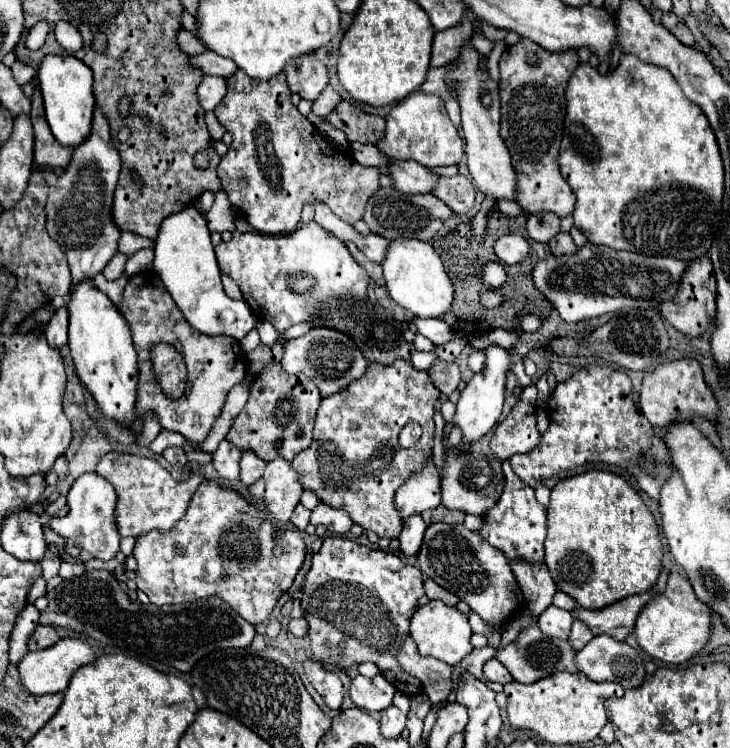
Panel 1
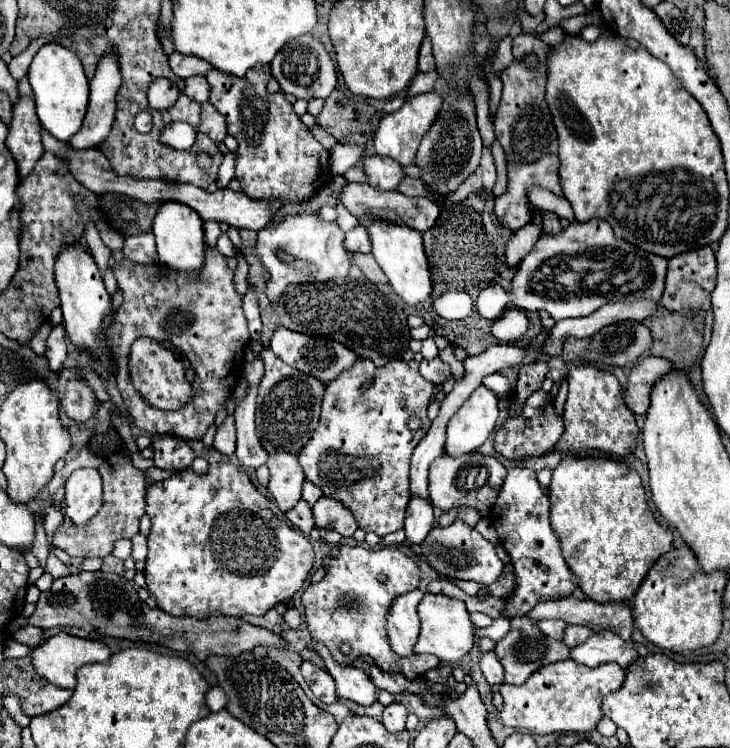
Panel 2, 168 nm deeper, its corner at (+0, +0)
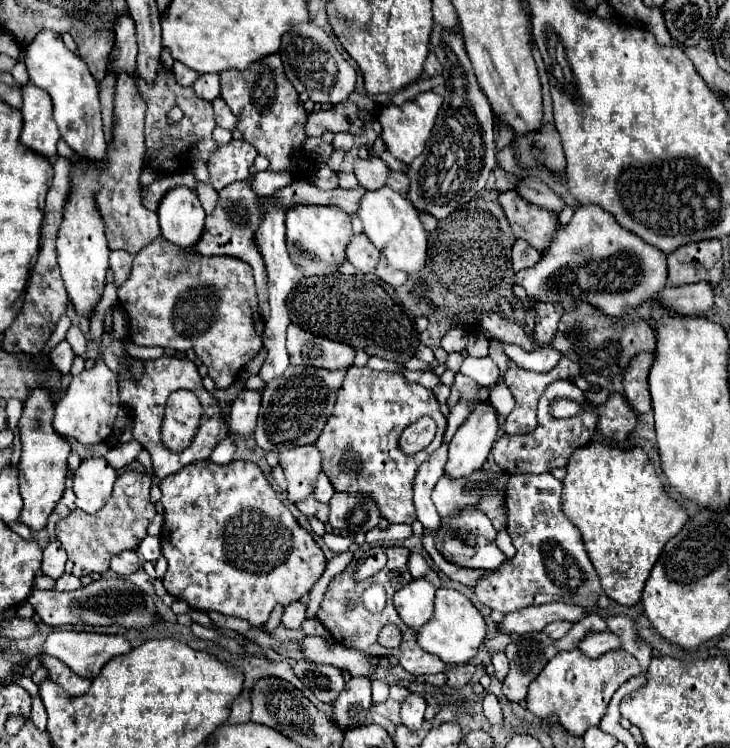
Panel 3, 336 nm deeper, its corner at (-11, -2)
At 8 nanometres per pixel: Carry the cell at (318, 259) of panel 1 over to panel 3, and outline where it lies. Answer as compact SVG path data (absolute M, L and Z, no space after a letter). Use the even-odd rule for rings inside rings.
M300 206L300 210L288 210L286 214L286 248L292 262L300 268L304 276L320 276L320 274L334 274L346 262L346 246L352 238L350 216L336 206Z

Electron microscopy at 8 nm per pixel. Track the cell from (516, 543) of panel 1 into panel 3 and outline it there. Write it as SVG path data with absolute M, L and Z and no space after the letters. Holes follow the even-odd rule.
M514 474L506 486L506 530L516 548L516 556L504 566L478 580L476 598L502 614L510 614L528 606L548 604L554 600L576 602L582 608L596 606L602 594L598 574L586 554L578 528L562 512L562 482L552 474Z

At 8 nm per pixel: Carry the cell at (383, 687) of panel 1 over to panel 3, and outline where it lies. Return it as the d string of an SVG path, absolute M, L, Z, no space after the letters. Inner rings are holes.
M358 676L358 678L350 678L340 694L340 698L334 702L334 716L332 720L336 720L336 724L342 730L348 730L358 726L368 708L372 706L372 698L370 698L370 686L372 680Z

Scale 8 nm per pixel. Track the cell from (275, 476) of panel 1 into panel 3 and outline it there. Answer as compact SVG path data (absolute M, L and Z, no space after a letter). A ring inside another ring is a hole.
M298 446L280 454L280 466L288 480L288 500L298 504L314 492L320 474L320 452L316 446Z

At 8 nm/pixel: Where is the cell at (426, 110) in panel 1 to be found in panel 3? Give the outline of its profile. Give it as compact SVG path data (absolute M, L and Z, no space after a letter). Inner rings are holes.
M420 92L414 100L410 102L404 102L402 106L394 106L394 104L384 104L380 114L378 114L378 120L382 124L382 140L386 144L386 150L402 160L402 162L412 162L416 156L422 154L424 150L424 144L430 136L430 130L434 126L434 120L438 116L438 110L442 106L442 96L436 94L436 92Z

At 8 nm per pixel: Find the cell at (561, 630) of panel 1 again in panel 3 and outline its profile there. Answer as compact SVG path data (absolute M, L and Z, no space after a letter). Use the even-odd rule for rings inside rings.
M552 622L542 632L548 634L552 640L560 640L566 636L566 632L572 628L572 622Z

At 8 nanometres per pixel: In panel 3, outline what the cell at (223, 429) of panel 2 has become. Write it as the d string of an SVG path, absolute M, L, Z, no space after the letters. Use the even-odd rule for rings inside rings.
M244 390L232 404L230 408L230 418L228 418L228 430L236 434L238 438L248 438L254 434L256 428L256 418L258 418L258 408L260 408L260 392L250 392Z

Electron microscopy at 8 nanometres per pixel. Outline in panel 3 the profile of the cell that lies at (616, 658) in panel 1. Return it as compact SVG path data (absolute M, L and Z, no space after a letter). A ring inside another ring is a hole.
M596 632L596 634L588 634L586 638L582 638L580 646L578 646L588 658L600 658L602 654L610 652L610 650L620 650L622 642L614 632Z

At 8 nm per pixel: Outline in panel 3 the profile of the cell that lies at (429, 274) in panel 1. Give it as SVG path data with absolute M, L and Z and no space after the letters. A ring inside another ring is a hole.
M384 186L374 192L366 192L364 198L360 200L360 210L358 218L364 224L364 234L370 238L370 242L382 252L386 262L396 268L406 272L408 276L420 276L424 262L426 262L426 248L428 248L428 234L418 220L418 212L414 210L412 202L392 188Z

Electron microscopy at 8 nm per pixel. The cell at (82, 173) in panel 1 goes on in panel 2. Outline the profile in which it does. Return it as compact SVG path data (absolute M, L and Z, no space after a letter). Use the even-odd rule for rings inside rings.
M115 52L103 54L97 64L95 76L89 80L89 86L91 94L85 124L69 140L69 146L75 150L89 150L93 146L99 146L111 132L111 124L115 120L115 94L121 88L119 60Z

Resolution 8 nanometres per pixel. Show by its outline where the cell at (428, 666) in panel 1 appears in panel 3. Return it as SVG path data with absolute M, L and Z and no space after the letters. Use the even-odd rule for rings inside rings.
M418 578L394 594L394 606L400 620L416 634L434 614L434 592L436 588L428 580Z

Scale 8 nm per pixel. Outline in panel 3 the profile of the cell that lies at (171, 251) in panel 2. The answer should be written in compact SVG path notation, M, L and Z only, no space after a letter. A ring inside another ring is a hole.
M186 186L170 190L158 208L162 236L182 250L192 250L204 232L204 208Z

